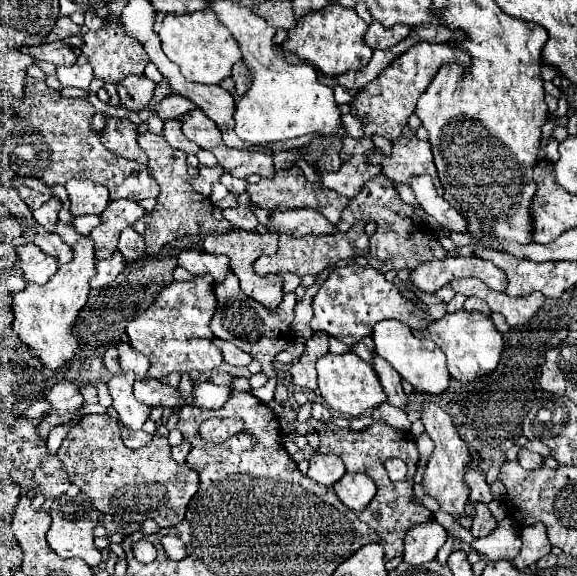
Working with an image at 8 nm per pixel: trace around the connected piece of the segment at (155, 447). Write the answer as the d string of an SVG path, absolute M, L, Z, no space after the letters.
M87 416L71 428L57 456L69 474L69 482L77 484L99 512L119 516L127 524L155 520L167 528L183 520L189 500L199 490L197 472L171 458L167 436L169 430L159 426L147 446L129 450L121 442L119 426L115 432L115 420L111 416Z

